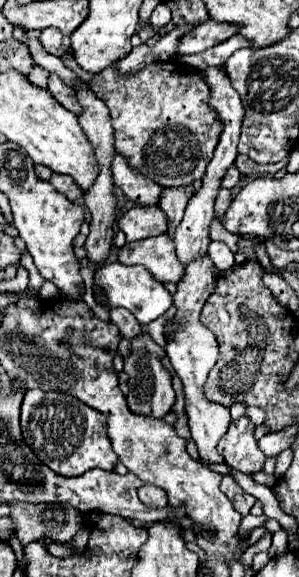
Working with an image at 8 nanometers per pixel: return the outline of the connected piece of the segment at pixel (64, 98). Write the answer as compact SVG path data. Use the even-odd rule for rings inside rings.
M51 74L49 78L49 92L55 96L55 100L65 106L69 112L73 112L75 116L79 116L83 112L81 104L77 102L77 96L75 96L75 90L71 90L69 86L65 86L55 74Z

